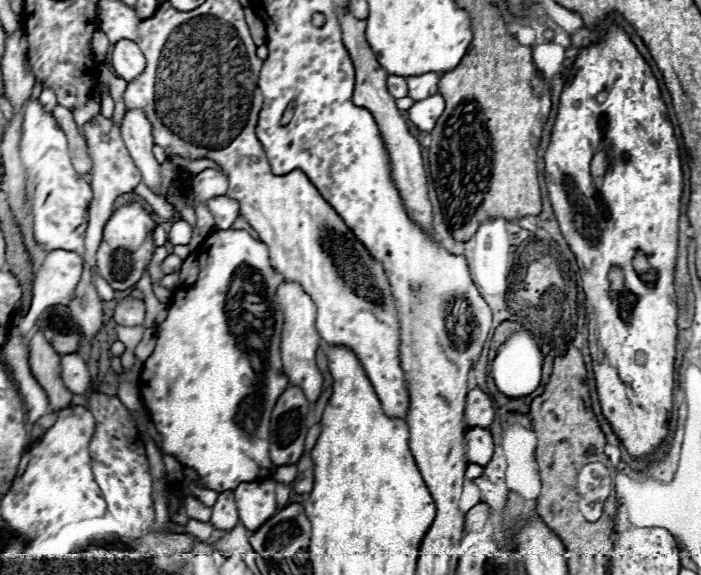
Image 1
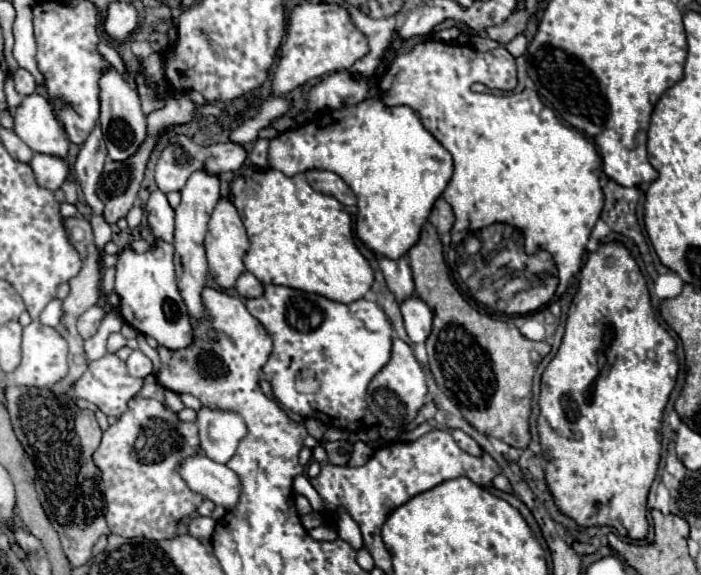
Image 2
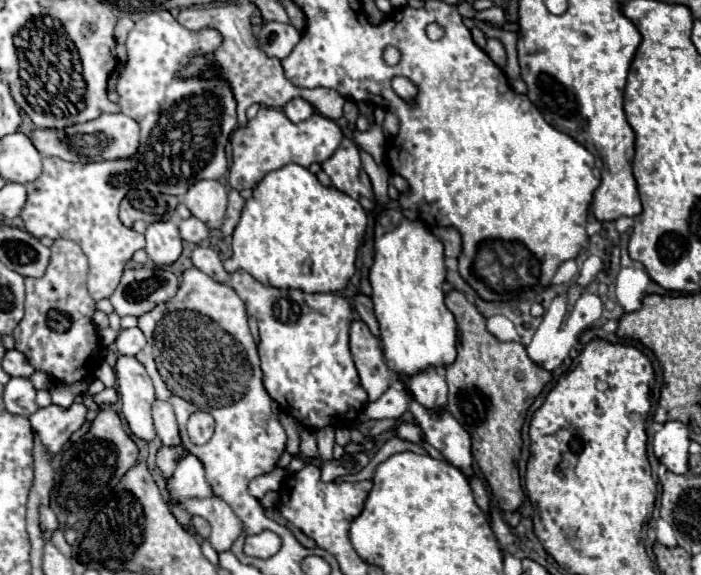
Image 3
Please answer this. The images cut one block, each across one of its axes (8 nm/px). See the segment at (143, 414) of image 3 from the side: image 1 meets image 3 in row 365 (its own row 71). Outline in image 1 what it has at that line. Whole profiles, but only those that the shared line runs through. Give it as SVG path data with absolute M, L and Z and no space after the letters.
M122 38L120 42L114 44L110 62L116 70L116 76L130 82L134 80L138 74L142 74L144 66L146 66L146 58L142 56L140 48L136 46L136 42Z

